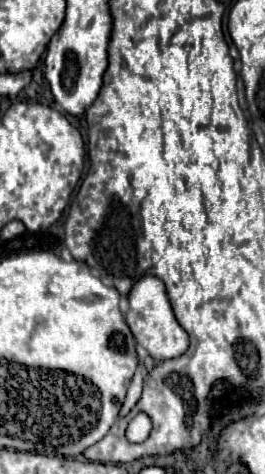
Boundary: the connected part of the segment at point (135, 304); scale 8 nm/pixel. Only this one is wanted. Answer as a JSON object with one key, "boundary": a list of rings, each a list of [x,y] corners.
{"boundary":[[[143,276],[135,282],[135,286],[129,292],[129,310],[127,310],[125,318],[127,318],[127,324],[129,324],[137,344],[143,346],[155,360],[177,358],[189,346],[187,332],[175,320],[167,292],[165,292],[165,284],[157,276]]]}

